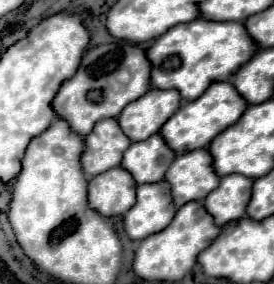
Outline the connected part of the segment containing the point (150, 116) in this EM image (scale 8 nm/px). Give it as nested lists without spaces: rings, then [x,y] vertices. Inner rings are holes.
[[[149,89],[135,103],[129,103],[117,117],[123,133],[133,141],[145,141],[159,131],[159,127],[179,109],[177,91]]]

